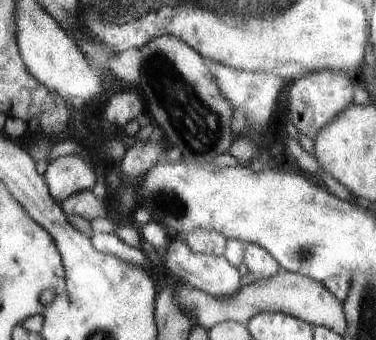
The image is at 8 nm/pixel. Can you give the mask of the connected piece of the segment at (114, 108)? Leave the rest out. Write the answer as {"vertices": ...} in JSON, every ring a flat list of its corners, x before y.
{"vertices":[[120,92,106,105,106,120,114,127,124,127,132,118,144,112,142,97,134,92]]}

